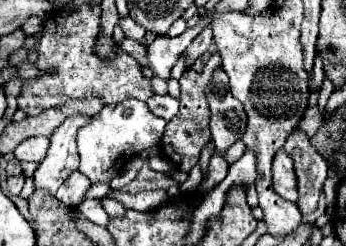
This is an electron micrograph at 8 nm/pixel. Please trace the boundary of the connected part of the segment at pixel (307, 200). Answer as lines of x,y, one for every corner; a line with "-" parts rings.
297,126
285,140
283,150
293,158
295,176
297,176
297,190
299,210
309,216
317,210
317,202
323,190
323,182
329,176
327,160
315,150
307,134

